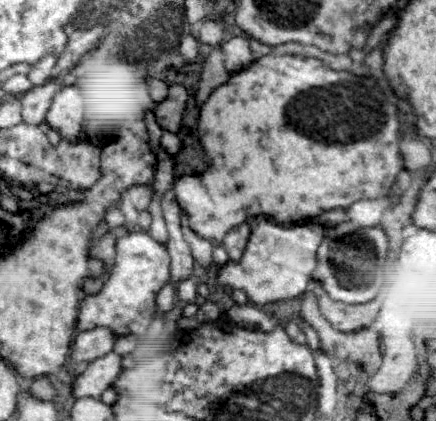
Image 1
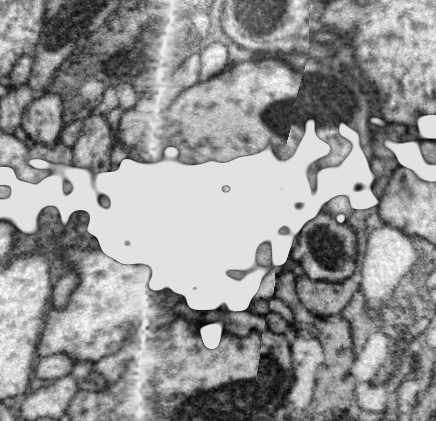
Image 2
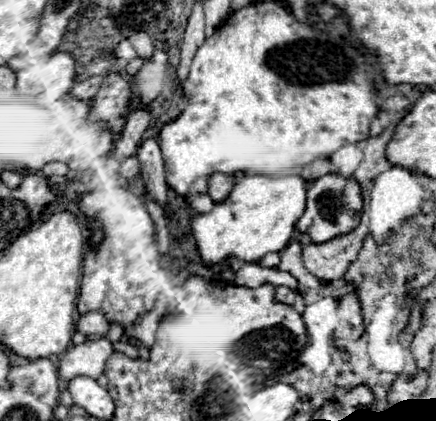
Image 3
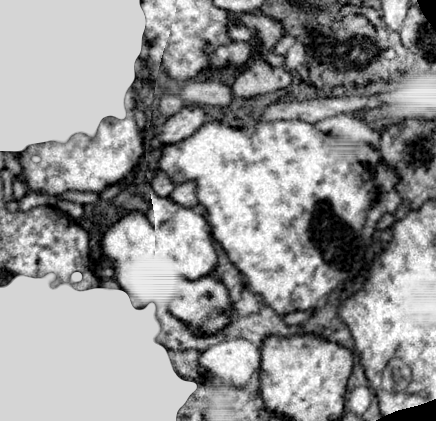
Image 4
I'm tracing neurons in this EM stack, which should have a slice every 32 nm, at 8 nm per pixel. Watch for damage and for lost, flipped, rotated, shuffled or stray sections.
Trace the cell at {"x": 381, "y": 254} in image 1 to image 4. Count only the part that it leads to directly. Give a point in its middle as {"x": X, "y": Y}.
{"x": 204, "y": 304}

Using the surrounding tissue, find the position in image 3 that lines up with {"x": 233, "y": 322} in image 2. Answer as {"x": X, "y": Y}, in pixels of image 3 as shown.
{"x": 245, "y": 276}

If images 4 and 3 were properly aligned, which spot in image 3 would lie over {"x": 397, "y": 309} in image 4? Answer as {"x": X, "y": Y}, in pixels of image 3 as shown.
{"x": 408, "y": 34}

